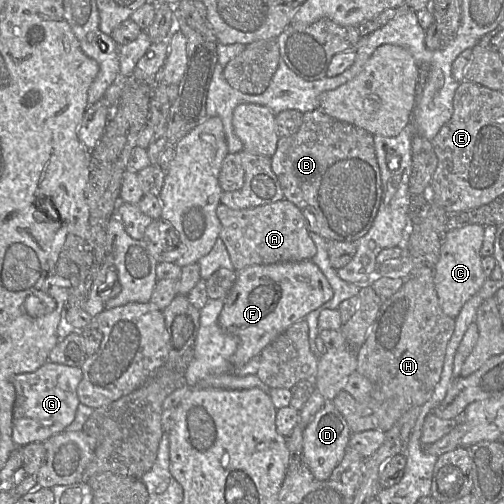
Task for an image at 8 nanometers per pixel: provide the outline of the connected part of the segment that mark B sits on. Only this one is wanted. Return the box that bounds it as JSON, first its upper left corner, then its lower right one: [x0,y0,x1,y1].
[271,108,382,243]

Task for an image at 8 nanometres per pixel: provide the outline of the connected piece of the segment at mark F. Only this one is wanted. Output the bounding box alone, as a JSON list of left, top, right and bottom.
[218,260,333,367]

